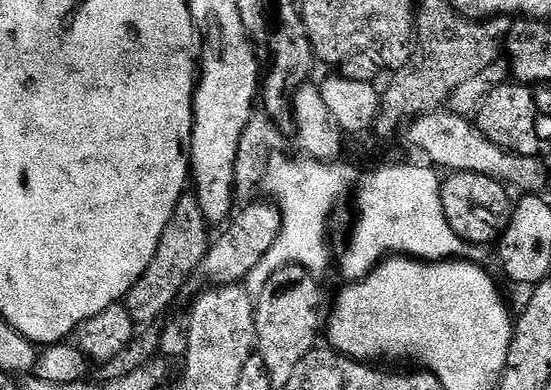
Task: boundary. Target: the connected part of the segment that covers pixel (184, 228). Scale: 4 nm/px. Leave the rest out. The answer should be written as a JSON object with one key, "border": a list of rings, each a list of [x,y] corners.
{"border":[[[183,195],[176,203],[176,211],[172,211],[172,219],[168,219],[168,227],[164,227],[164,235],[160,235],[160,243],[152,263],[148,263],[142,278],[131,287],[124,298],[126,309],[135,323],[157,322],[157,317],[173,301],[179,300],[179,293],[186,281],[194,276],[212,241],[212,234],[210,235],[209,231],[211,232],[200,211],[197,197]]]}

